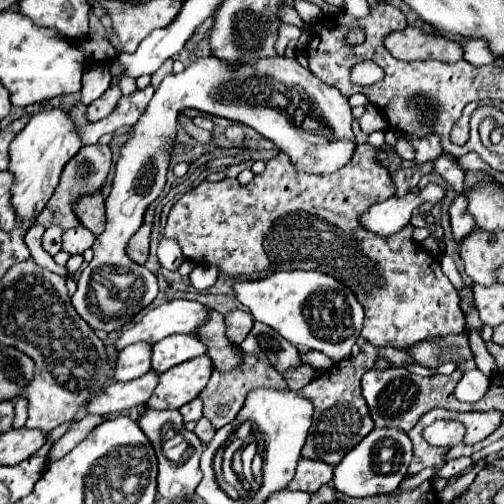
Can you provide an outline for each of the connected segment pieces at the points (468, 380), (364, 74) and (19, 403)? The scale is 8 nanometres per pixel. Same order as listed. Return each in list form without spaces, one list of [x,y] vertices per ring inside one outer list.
[[[472,369],[462,375],[462,379],[458,381],[458,385],[454,389],[454,395],[458,401],[476,403],[486,395],[488,389],[490,389],[490,377],[486,377],[478,369]]]
[[[358,63],[350,71],[350,79],[356,85],[374,85],[376,81],[382,79],[382,75],[384,71],[376,63]]]
[[[18,398],[18,400],[15,402],[15,417],[13,421],[14,429],[24,427],[27,420],[27,406],[28,402],[24,398]]]

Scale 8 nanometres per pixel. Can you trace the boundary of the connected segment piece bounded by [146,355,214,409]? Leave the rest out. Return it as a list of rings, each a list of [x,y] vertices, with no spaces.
[[[202,355],[164,371],[146,405],[152,409],[180,409],[200,395],[212,375],[212,369],[212,359]]]

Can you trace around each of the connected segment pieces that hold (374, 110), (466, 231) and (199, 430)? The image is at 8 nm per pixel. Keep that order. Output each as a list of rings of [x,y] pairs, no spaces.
[[[366,105],[366,111],[360,117],[360,127],[362,127],[364,133],[372,133],[372,131],[378,131],[378,129],[388,129],[388,123],[386,123],[384,115],[378,111],[378,107]]]
[[[456,195],[452,207],[450,207],[450,223],[452,223],[452,233],[456,241],[462,241],[466,235],[470,235],[470,231],[476,229],[474,217],[468,213],[468,203],[462,195]]]
[[[202,417],[200,421],[198,421],[198,425],[196,425],[196,429],[194,429],[194,433],[198,435],[198,439],[202,441],[202,443],[208,443],[212,437],[214,437],[214,429],[212,429],[212,425],[208,423],[208,419],[206,417]]]

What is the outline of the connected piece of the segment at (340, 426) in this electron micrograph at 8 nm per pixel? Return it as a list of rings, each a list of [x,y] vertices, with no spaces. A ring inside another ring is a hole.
[[[366,343],[366,347],[362,347],[362,353],[358,357],[348,357],[344,361],[334,363],[328,371],[320,373],[316,379],[312,379],[306,387],[302,387],[298,391],[304,399],[312,401],[312,405],[314,405],[314,423],[308,431],[308,439],[302,449],[302,457],[318,459],[318,461],[324,461],[334,467],[344,459],[344,455],[352,447],[356,447],[374,429],[374,421],[370,419],[368,405],[360,393],[360,377],[366,369],[374,367],[374,361],[378,355],[384,355],[394,367],[412,363],[412,359],[402,351],[396,351],[392,347],[380,349],[380,347],[374,347],[372,343]]]

